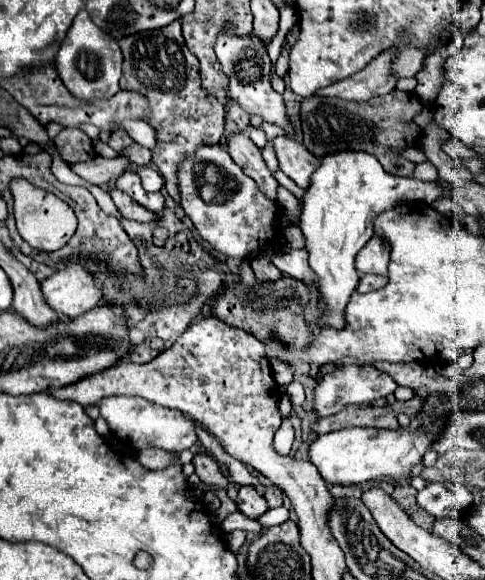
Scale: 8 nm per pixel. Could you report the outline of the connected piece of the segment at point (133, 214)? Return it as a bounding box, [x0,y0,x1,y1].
[110,188,158,222]

